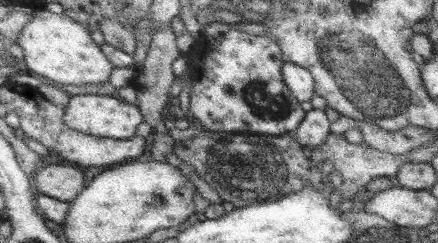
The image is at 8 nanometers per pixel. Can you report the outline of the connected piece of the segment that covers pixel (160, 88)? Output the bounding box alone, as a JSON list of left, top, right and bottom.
[137,24,182,162]

